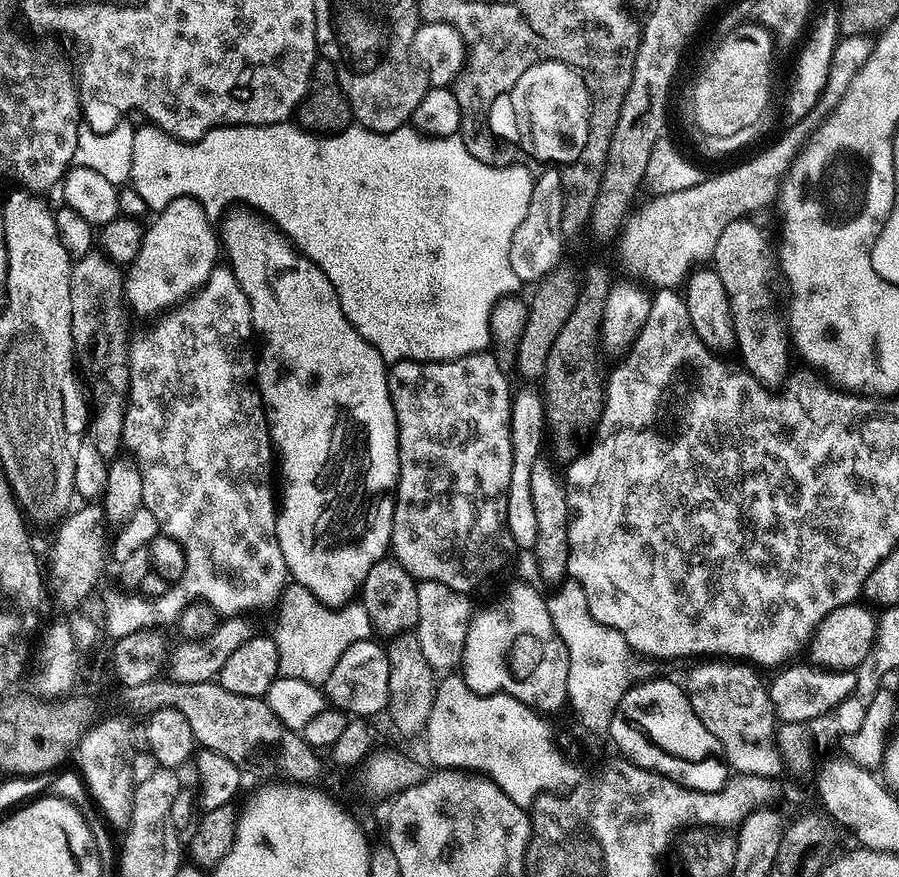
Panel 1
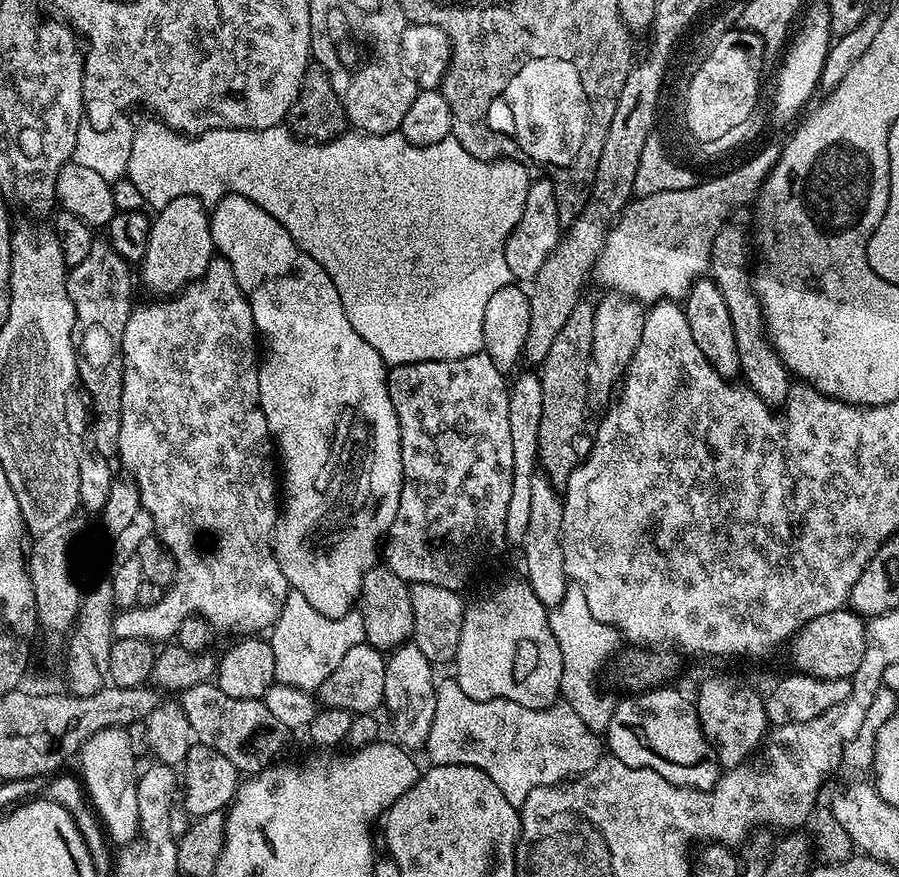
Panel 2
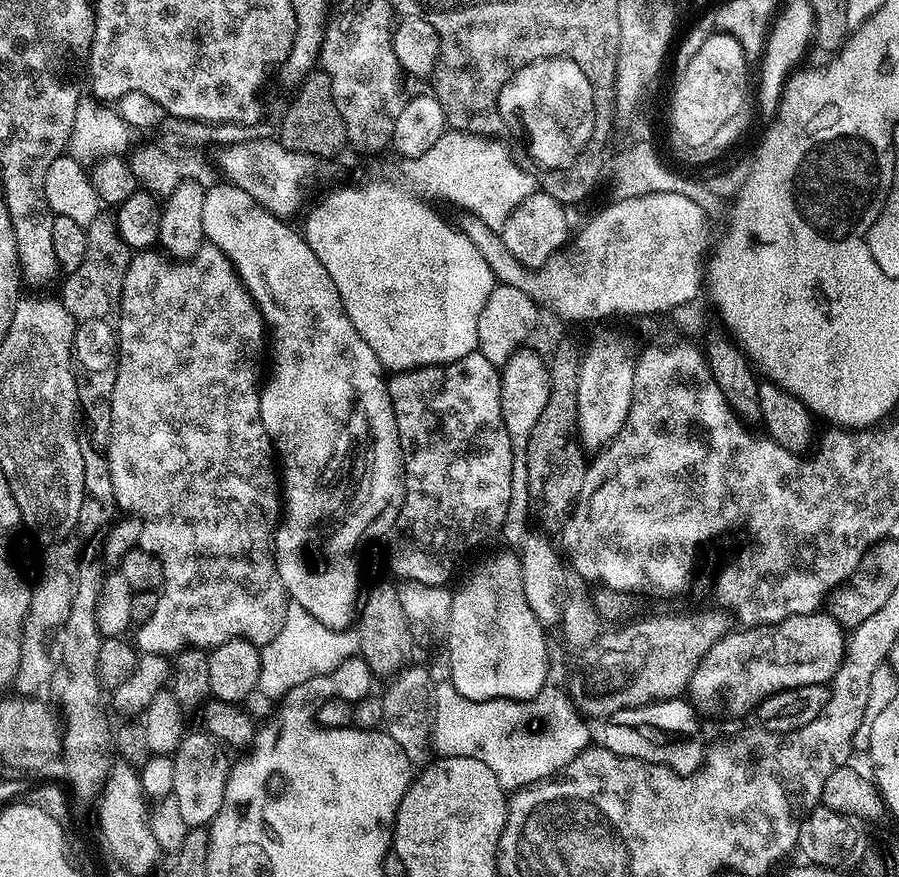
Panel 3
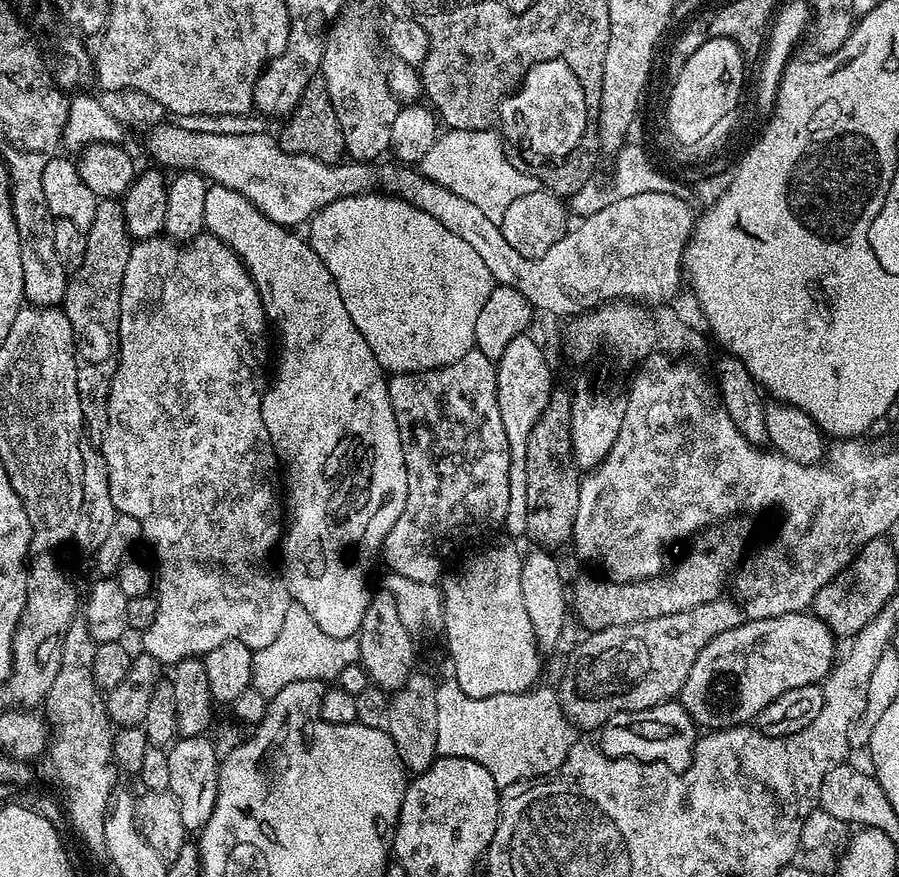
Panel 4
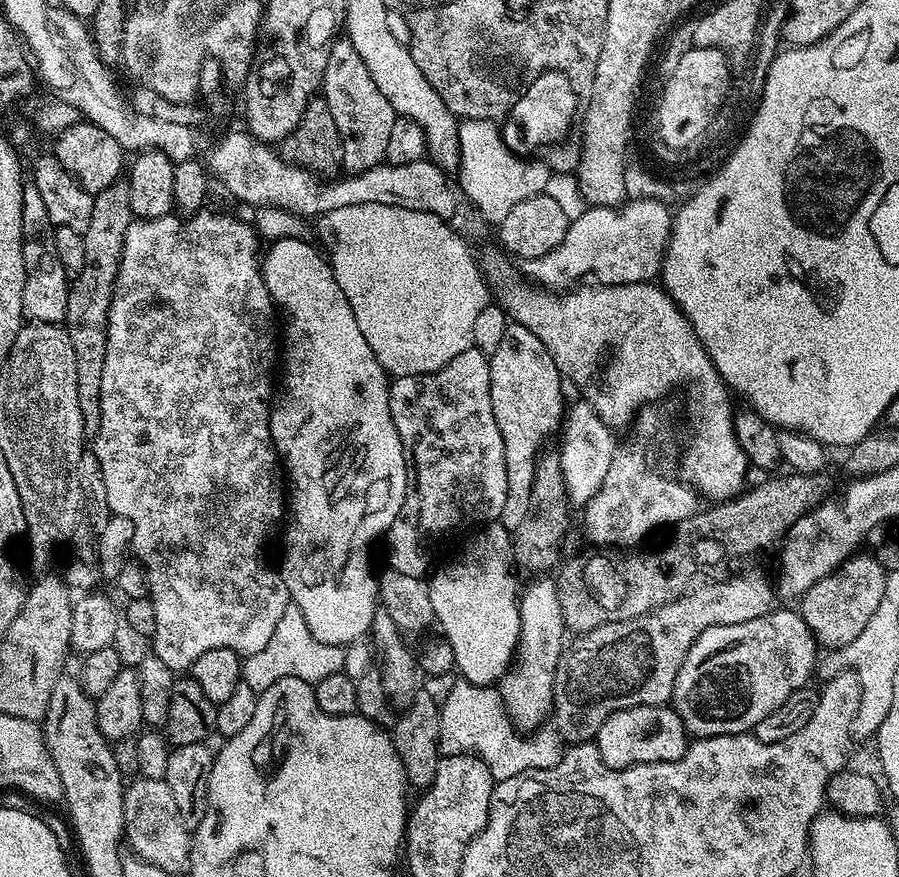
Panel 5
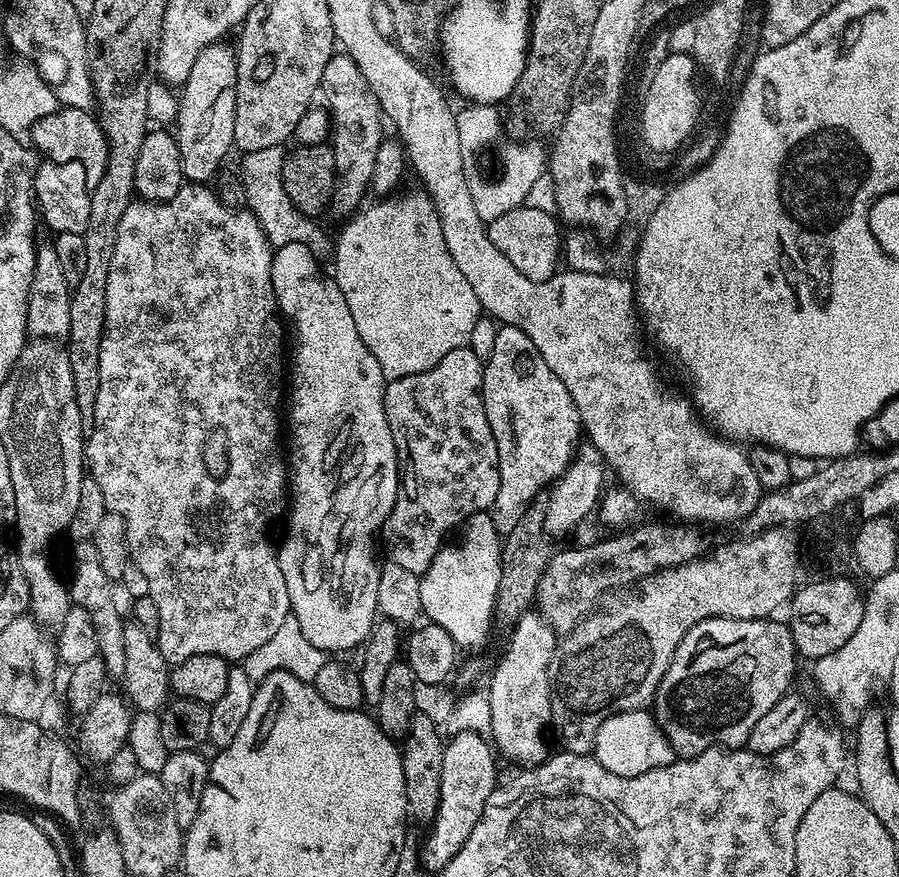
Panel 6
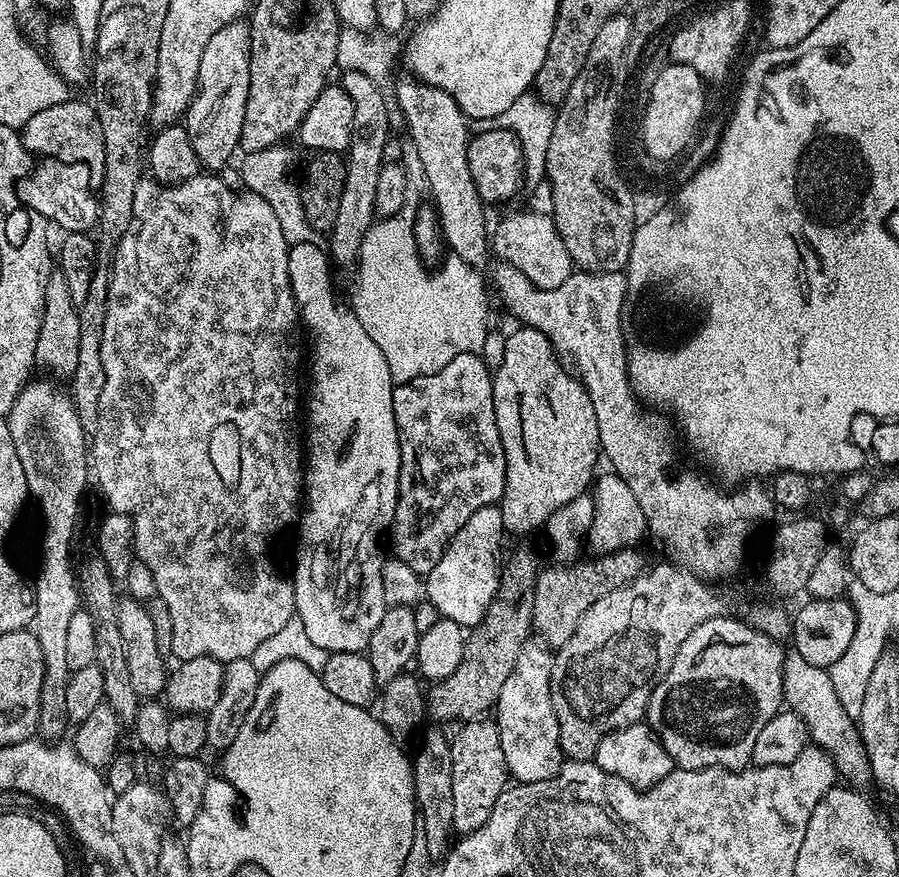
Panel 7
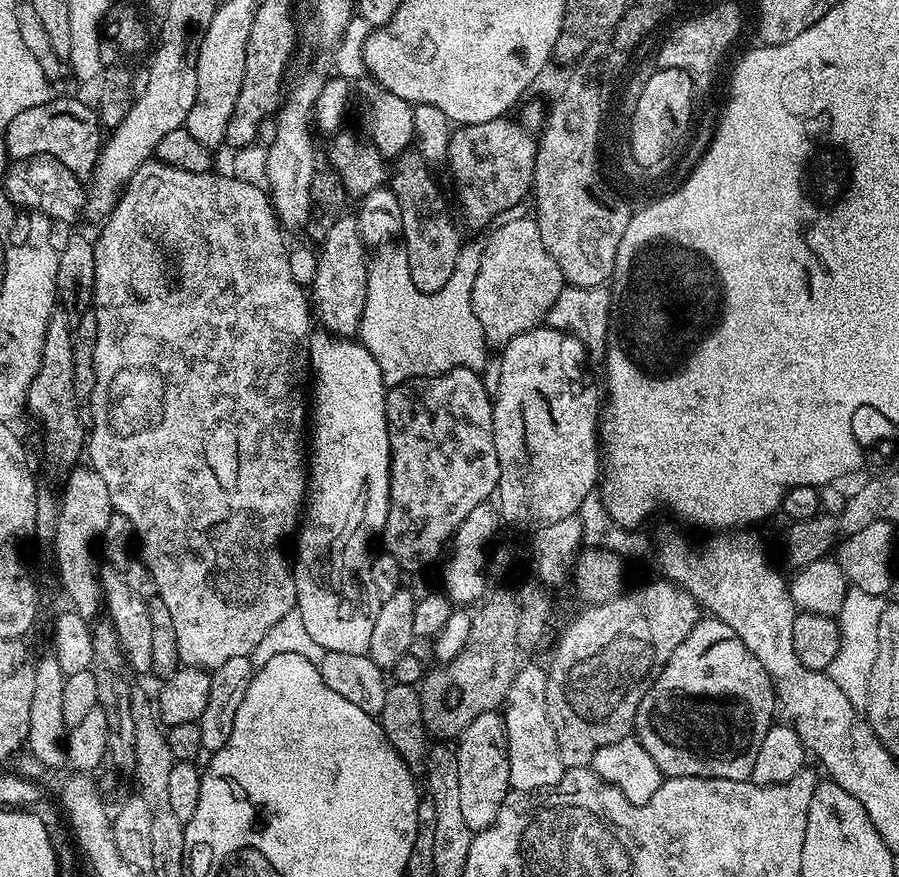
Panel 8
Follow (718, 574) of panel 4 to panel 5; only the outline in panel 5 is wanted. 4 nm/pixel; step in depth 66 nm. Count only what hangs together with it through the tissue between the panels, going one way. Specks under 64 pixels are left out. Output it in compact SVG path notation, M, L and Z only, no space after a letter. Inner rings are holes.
M787 475L781 480L765 479L768 480L765 484L749 487L743 494L713 503L705 512L697 511L696 515L675 524L664 548L664 560L656 552L627 560L624 557L627 555L616 550L592 550L596 552L584 552L564 560L554 579L565 629L572 634L583 634L603 624L644 616L681 595L686 588L684 583L694 579L700 568L716 568L727 560L740 560L771 544L779 545L798 520L829 495L823 475Z

